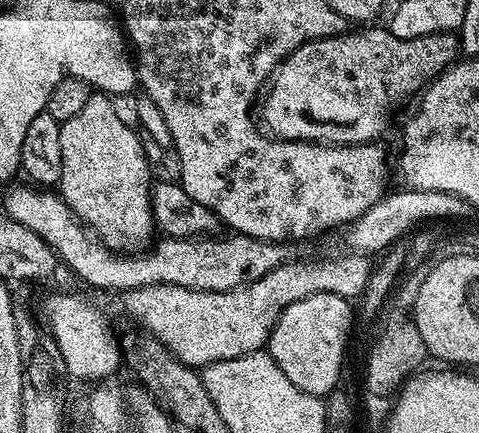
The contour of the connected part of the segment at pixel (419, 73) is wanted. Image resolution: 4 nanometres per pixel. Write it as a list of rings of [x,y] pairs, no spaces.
[[[361,27],[358,33],[346,31],[338,37],[321,37],[317,41],[308,41],[298,47],[279,67],[274,71],[273,76],[267,82],[267,88],[259,101],[259,121],[264,132],[268,136],[278,138],[282,141],[311,141],[314,145],[355,145],[358,143],[373,143],[378,140],[381,133],[380,121],[388,115],[389,109],[404,103],[408,97],[416,98],[436,77],[454,64],[459,57],[459,46],[457,38],[451,33],[436,33],[435,35],[419,35],[419,39],[399,39],[399,35],[390,33],[388,28],[373,29],[377,27]]]

